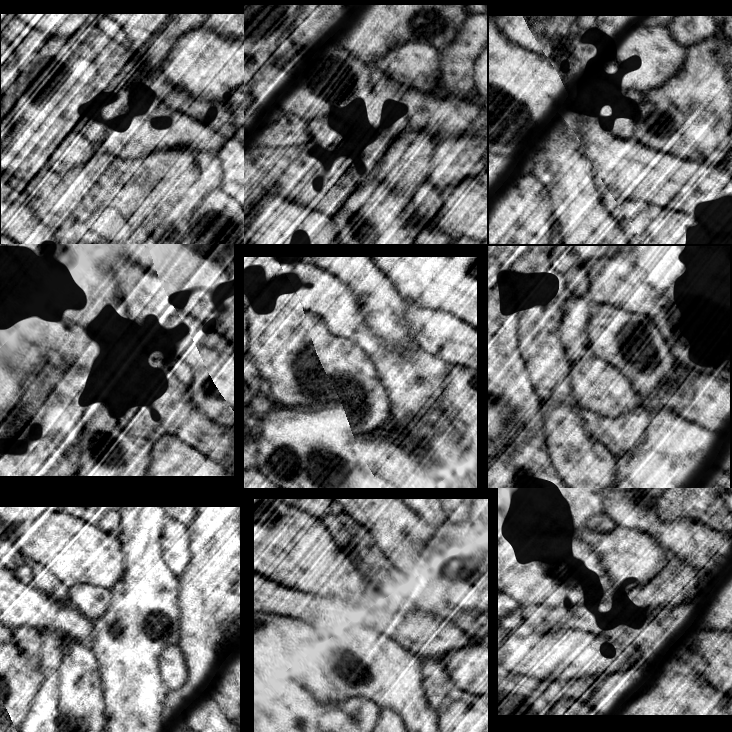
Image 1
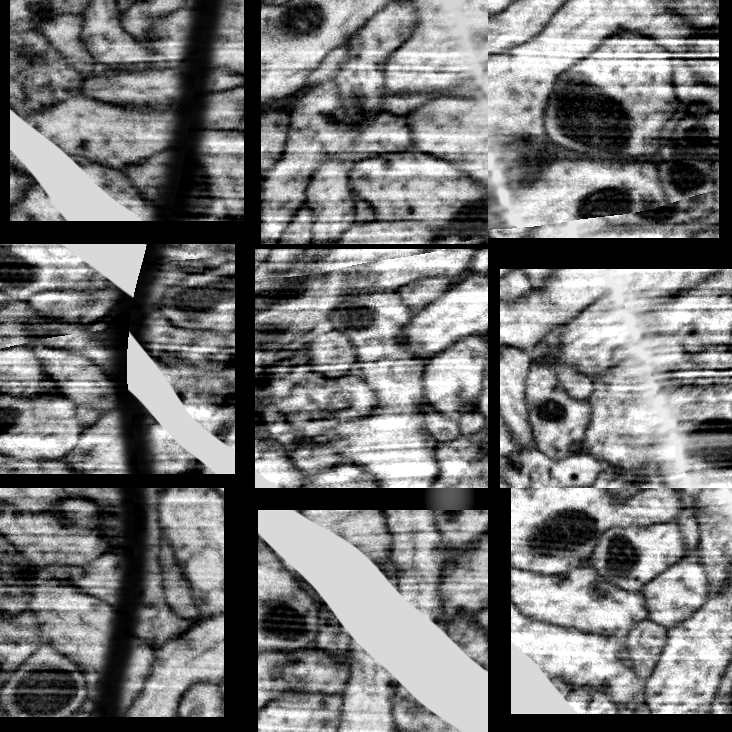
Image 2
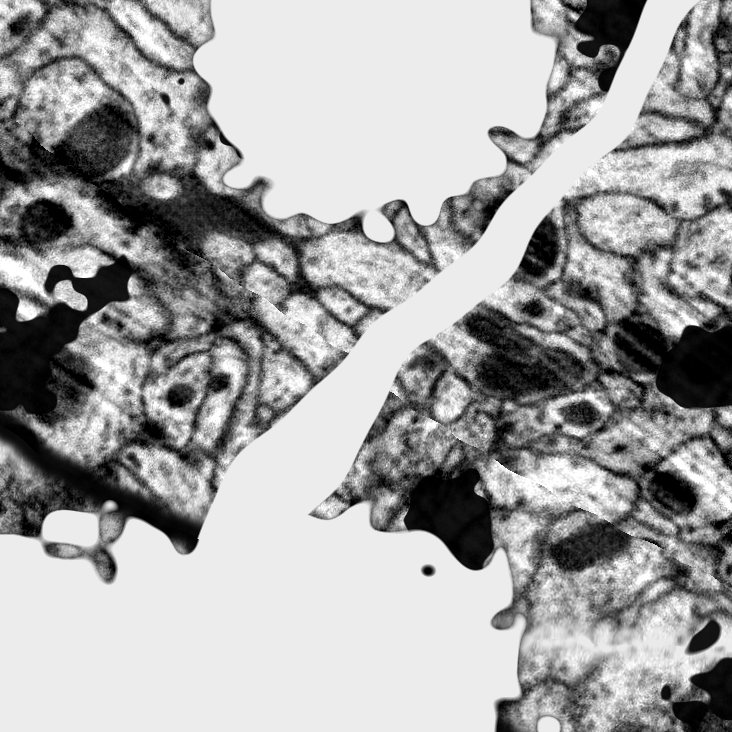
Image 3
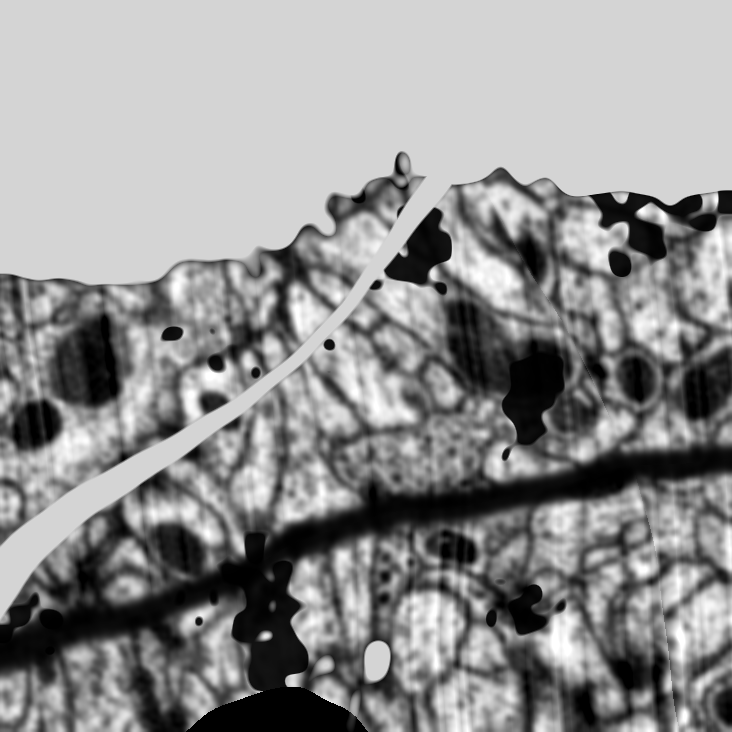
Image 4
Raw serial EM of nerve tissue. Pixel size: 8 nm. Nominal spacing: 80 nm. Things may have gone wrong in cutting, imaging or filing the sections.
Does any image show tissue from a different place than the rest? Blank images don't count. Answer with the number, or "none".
none

